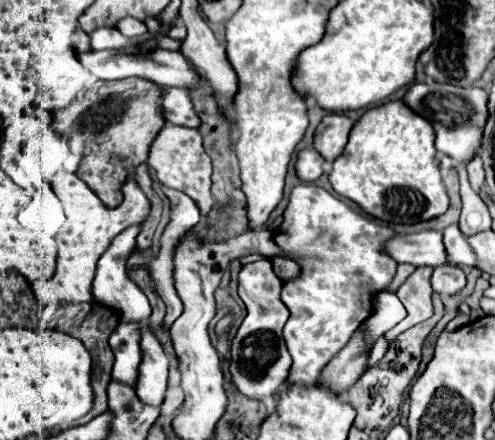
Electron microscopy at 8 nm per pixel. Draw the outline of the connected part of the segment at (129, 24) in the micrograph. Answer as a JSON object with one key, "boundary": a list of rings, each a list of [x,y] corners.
{"boundary":[[[122,18],[116,28],[120,30],[120,34],[134,38],[134,36],[144,36],[144,22],[136,20],[136,18]]]}

